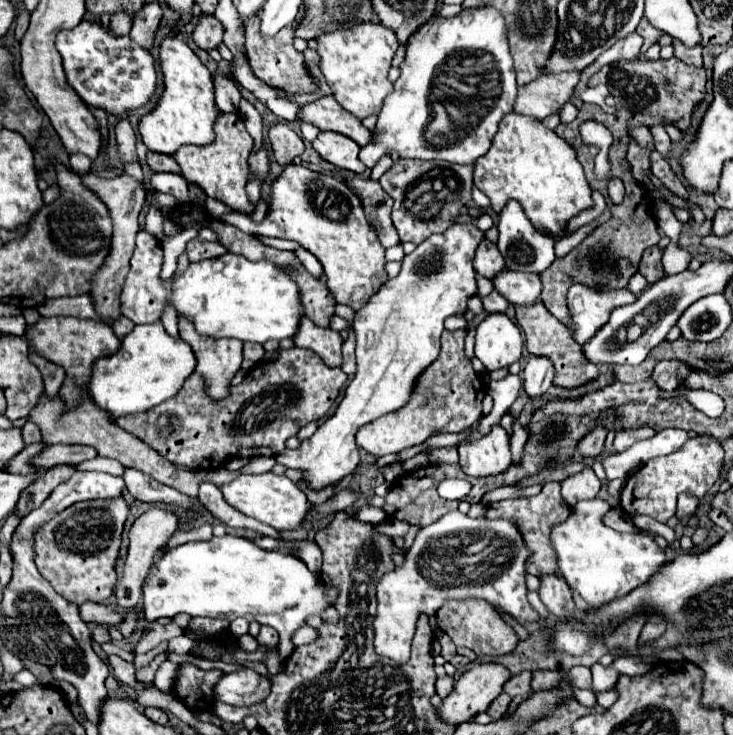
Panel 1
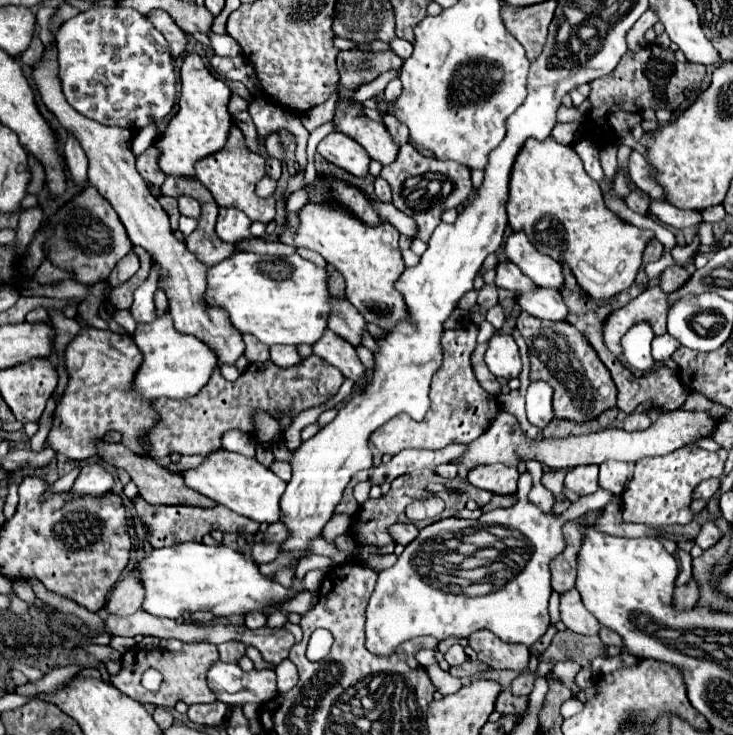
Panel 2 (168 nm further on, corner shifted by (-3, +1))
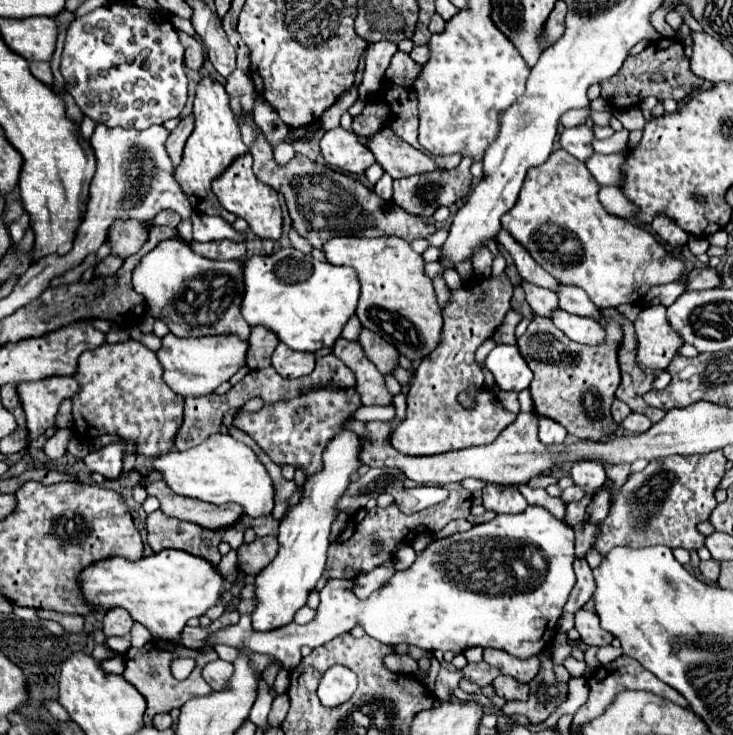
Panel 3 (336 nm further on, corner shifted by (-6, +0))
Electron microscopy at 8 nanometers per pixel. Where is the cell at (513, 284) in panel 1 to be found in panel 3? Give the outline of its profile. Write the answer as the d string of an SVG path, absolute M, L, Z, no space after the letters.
M562 309L552 311L550 319L572 341L578 341L578 343L584 343L584 345L596 345L604 339L604 329L594 319L586 319L582 315L572 315L572 313L562 311Z

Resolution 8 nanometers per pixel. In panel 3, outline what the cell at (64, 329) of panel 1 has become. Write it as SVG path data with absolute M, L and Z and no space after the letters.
M132 339L114 345L104 343L84 351L74 375L80 391L72 397L72 433L86 443L106 433L118 435L136 443L136 455L150 459L168 453L174 447L174 435L182 423L184 397L172 393L160 375L156 353Z

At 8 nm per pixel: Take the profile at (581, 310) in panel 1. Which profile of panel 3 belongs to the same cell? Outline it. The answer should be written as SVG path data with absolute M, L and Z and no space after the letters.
M650 305L640 311L634 321L638 347L636 361L648 369L666 369L678 347L684 343L676 331L672 331L666 319L666 305Z

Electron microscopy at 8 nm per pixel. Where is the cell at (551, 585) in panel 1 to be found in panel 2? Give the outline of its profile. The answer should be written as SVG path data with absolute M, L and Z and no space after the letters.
M569 590L561 596L561 622L569 630L585 636L599 634L599 628L601 628L597 618L583 606L577 590Z

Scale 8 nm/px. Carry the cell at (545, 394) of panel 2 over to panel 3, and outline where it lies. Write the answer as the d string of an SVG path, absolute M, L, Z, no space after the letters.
M536 415L536 417L538 417L538 437L544 445L556 445L566 439L566 429L560 423L544 415Z

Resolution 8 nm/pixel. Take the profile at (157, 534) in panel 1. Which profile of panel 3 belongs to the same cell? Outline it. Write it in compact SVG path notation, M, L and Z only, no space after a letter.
M112 607L104 615L104 633L106 633L106 637L110 637L110 635L124 637L124 635L130 633L132 623L134 623L134 619L126 609Z

